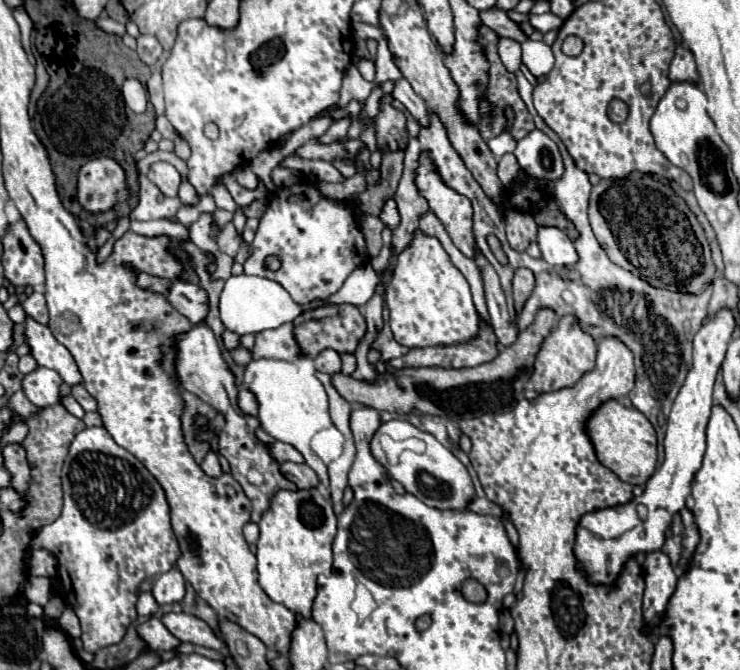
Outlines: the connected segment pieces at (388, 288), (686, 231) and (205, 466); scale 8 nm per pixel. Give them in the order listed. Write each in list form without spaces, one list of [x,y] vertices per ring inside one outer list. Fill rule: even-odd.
[[[415,231],[411,243],[399,253],[389,281],[383,281],[383,299],[389,309],[389,327],[399,345],[409,349],[459,345],[479,335],[479,315],[463,273],[451,263],[437,237]]]
[[[633,171],[621,181],[601,179],[591,191],[589,221],[609,259],[634,275],[645,277],[655,287],[699,293],[715,277],[711,251],[695,215],[671,187],[661,185],[651,175]]]
[[[209,451],[207,455],[205,455],[205,459],[203,459],[203,463],[201,463],[201,469],[203,469],[203,473],[205,475],[209,475],[209,477],[219,477],[223,471],[221,471],[221,465],[219,465],[219,459],[217,459],[217,455],[213,453],[213,451]]]

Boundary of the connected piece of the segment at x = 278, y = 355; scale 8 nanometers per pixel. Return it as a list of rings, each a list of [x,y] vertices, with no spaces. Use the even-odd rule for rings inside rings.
[[[285,323],[277,329],[261,331],[255,337],[255,345],[251,349],[253,359],[283,359],[297,361],[299,347],[293,337],[293,323]]]

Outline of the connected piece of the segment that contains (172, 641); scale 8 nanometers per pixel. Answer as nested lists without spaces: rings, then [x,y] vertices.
[[[151,617],[145,623],[137,625],[137,635],[153,651],[171,651],[179,645],[179,639],[175,639],[157,617]]]

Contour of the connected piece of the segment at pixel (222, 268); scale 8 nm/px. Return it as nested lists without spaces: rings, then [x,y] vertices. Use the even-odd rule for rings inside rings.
[[[217,255],[217,269],[213,273],[213,279],[227,279],[231,275],[231,265],[233,265],[233,259],[229,255]]]

